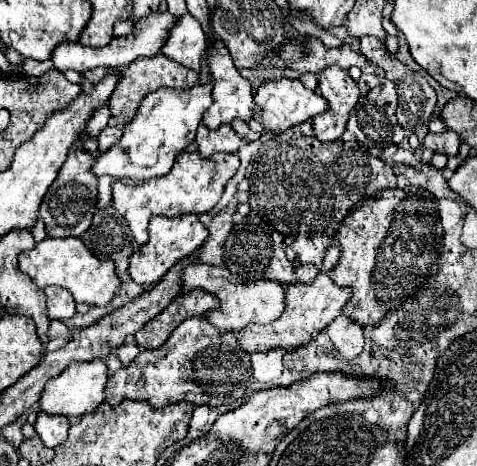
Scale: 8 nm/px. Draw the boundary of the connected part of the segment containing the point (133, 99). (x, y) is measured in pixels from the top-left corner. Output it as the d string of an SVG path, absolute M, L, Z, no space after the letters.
M163 54L157 56L149 56L149 58L137 58L135 62L131 62L123 72L121 72L121 80L115 86L111 98L109 98L109 108L111 108L111 116L117 120L117 126L123 128L125 124L129 124L135 118L135 112L139 108L139 102L153 90L159 90L163 86L173 86L173 88L189 88L193 84L199 82L199 74L193 72L191 68L185 68L173 60L169 60Z

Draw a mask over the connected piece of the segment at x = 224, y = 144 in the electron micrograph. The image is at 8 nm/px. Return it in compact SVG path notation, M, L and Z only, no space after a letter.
M201 122L195 142L199 146L199 154L203 158L209 158L215 152L237 152L239 146L243 146L247 140L237 136L231 126L219 126L217 130L211 130Z

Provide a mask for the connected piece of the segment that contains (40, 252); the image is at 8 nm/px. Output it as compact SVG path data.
M45 238L43 242L37 242L33 250L19 254L19 270L27 274L39 288L61 286L67 288L77 298L77 302L95 306L109 304L121 286L121 280L115 274L115 264L97 260L85 248L81 238Z

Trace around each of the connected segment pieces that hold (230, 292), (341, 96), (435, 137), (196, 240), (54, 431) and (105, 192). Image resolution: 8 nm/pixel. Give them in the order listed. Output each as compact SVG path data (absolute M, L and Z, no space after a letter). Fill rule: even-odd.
M187 264L181 274L182 293L188 293L193 289L201 288L215 294L221 302L219 310L209 312L209 322L219 328L221 332L237 332L245 328L247 324L269 324L281 318L285 310L285 288L279 282L239 282L235 274L231 274L225 268L209 266L209 264Z
M327 66L319 72L319 94L327 98L329 110L311 118L315 138L321 142L333 142L345 132L349 112L359 100L359 88L347 70Z
M445 130L441 134L427 134L425 140L423 140L423 146L433 150L433 152L439 152L439 154L447 154L447 156L457 156L459 154L459 136L451 130Z
M195 214L179 218L151 218L149 222L149 242L141 246L129 258L129 274L137 284L157 284L163 280L169 268L179 264L183 258L197 252L209 238L209 230L197 220Z
M39 412L39 418L35 422L35 430L37 430L37 434L39 434L39 438L43 440L45 446L55 448L55 446L59 446L67 440L69 418L63 418L63 416L51 418L49 414Z
M99 176L99 200L97 200L97 208L105 208L105 206L111 204L111 184L113 184L113 178Z

